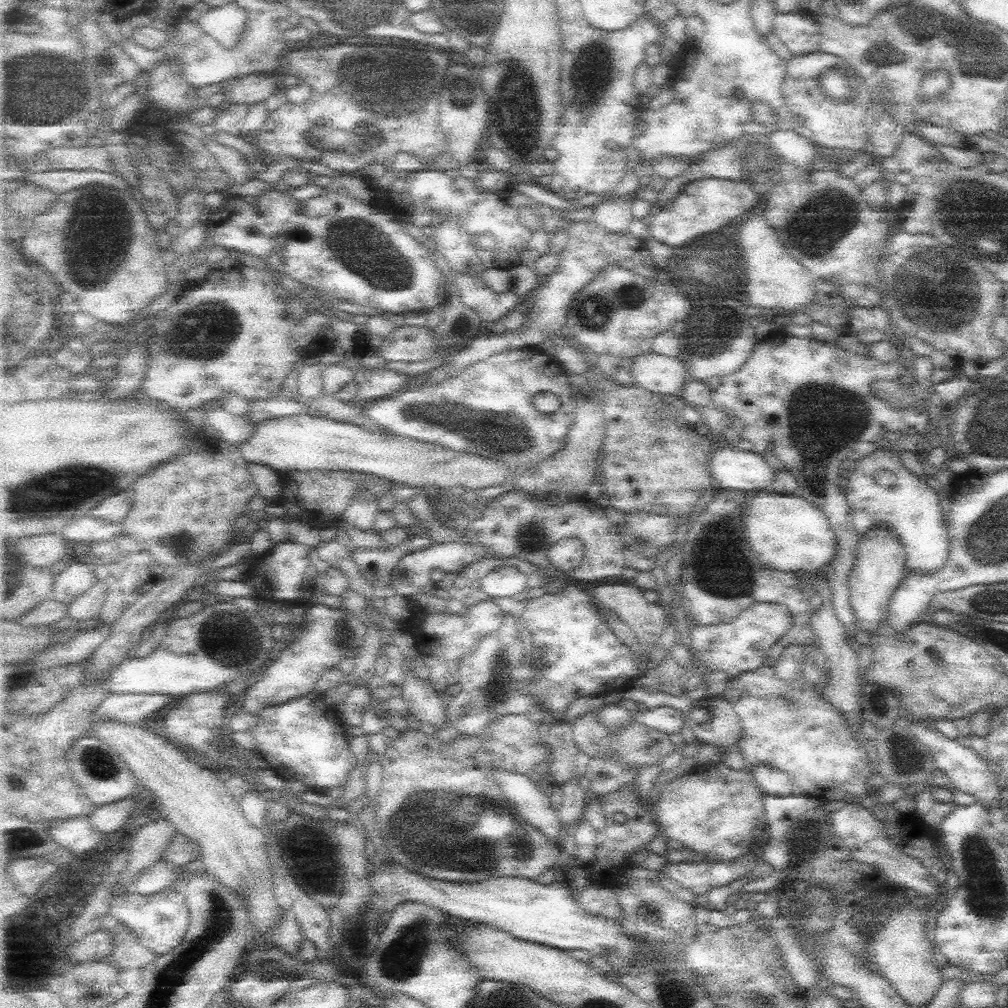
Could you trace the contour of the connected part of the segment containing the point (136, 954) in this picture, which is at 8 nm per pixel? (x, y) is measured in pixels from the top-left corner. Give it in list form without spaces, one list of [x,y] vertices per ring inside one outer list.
[[[110,914],[102,918],[101,928],[112,932],[113,948],[108,961],[118,966],[121,972],[132,968],[142,970],[147,964],[159,958],[150,948],[140,944],[132,928],[122,925]]]

